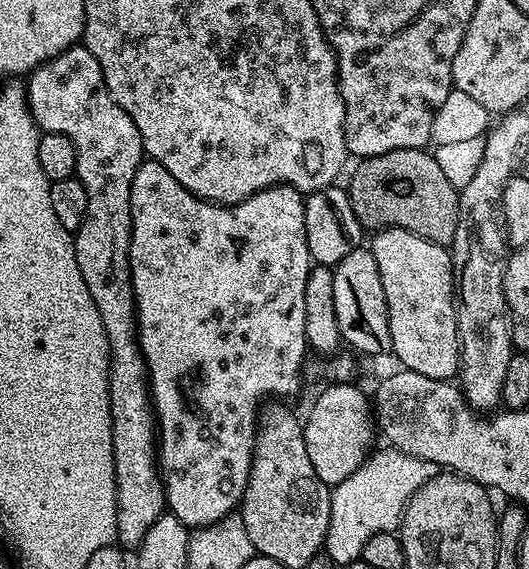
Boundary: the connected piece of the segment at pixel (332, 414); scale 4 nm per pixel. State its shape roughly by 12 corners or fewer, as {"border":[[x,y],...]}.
{"border":[[332,382],[303,423],[319,479],[338,485],[372,452],[375,417]]}

